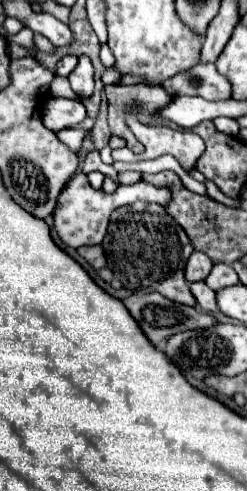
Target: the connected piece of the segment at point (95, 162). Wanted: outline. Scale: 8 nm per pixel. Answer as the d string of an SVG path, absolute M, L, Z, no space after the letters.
M98 151L88 153L88 157L86 157L86 161L84 161L84 173L90 173L90 171L100 171L100 173L110 175L110 177L114 177L114 179L116 179L116 169L114 169L112 165L102 163L102 159L100 159L100 153L98 153Z

